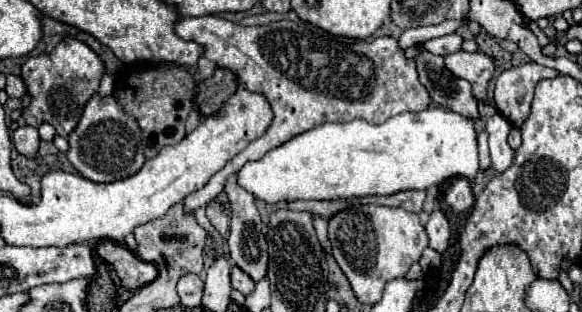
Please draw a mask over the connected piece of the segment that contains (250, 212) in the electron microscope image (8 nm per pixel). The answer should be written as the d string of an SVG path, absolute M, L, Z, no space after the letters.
M236 174L228 178L226 188L224 188L230 208L232 208L232 218L230 218L230 236L228 236L228 248L230 248L230 260L242 270L246 272L254 282L260 282L262 278L266 278L266 268L268 268L268 244L262 232L262 220L260 214L254 206L254 196L250 192L246 192L244 188L238 186L236 182Z

